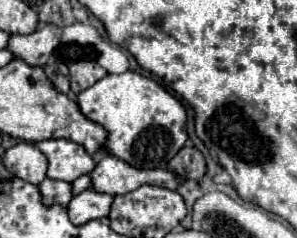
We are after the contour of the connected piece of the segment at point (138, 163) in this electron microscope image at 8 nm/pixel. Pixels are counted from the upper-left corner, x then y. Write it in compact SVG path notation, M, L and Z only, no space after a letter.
M136 71L106 75L86 91L80 91L76 95L76 103L86 119L102 125L108 131L106 143L102 145L104 151L138 169L144 169L144 155L146 169L166 167L188 139L188 135L184 135L186 111L182 103L162 89L154 79Z

